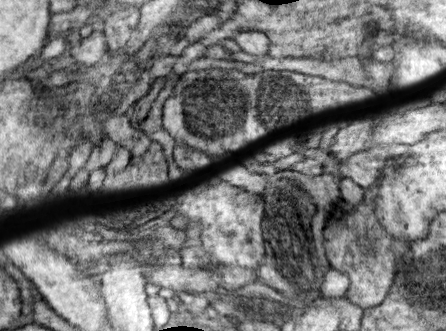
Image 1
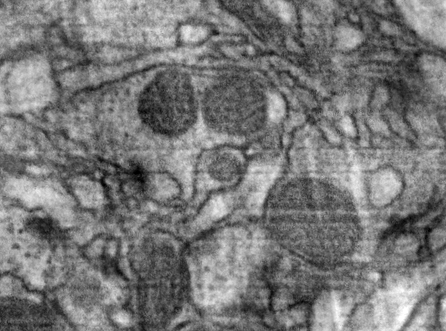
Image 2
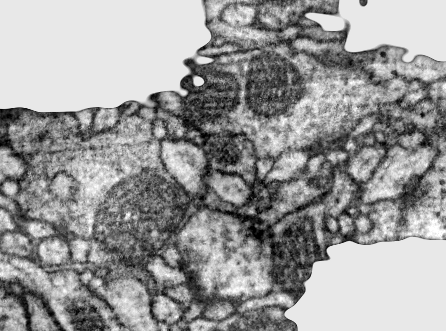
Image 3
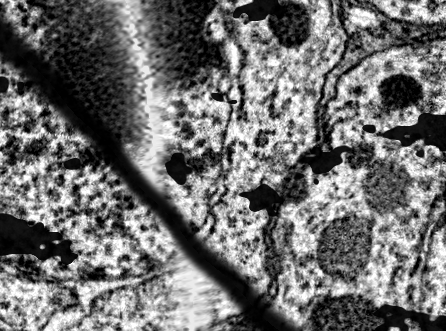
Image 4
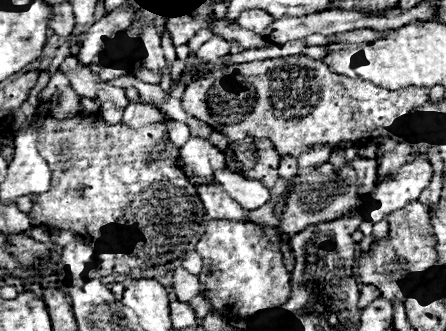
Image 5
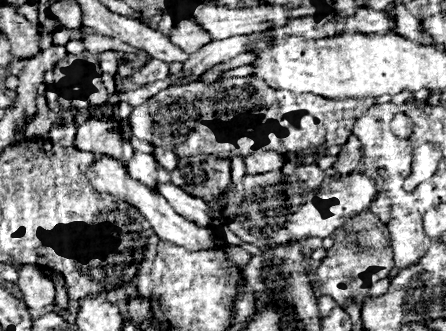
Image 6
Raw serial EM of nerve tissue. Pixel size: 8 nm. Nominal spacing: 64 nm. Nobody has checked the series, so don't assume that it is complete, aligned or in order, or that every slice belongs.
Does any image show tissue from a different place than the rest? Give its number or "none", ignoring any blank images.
4

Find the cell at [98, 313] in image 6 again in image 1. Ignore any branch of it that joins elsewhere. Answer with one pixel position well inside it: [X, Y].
[123, 285]

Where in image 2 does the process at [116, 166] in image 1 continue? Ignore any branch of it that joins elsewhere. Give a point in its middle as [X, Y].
[329, 133]

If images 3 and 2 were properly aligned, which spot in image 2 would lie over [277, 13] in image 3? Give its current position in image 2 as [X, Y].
[158, 32]

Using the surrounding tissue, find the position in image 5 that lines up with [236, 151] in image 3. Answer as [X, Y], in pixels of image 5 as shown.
[257, 158]

